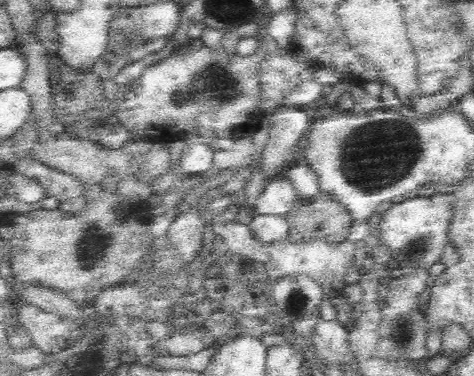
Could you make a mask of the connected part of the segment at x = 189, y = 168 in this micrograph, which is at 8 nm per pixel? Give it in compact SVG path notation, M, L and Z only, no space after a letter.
M195 137L183 147L183 155L179 161L179 171L185 177L195 177L195 175L207 175L211 173L213 167L213 149L205 143L199 143Z

